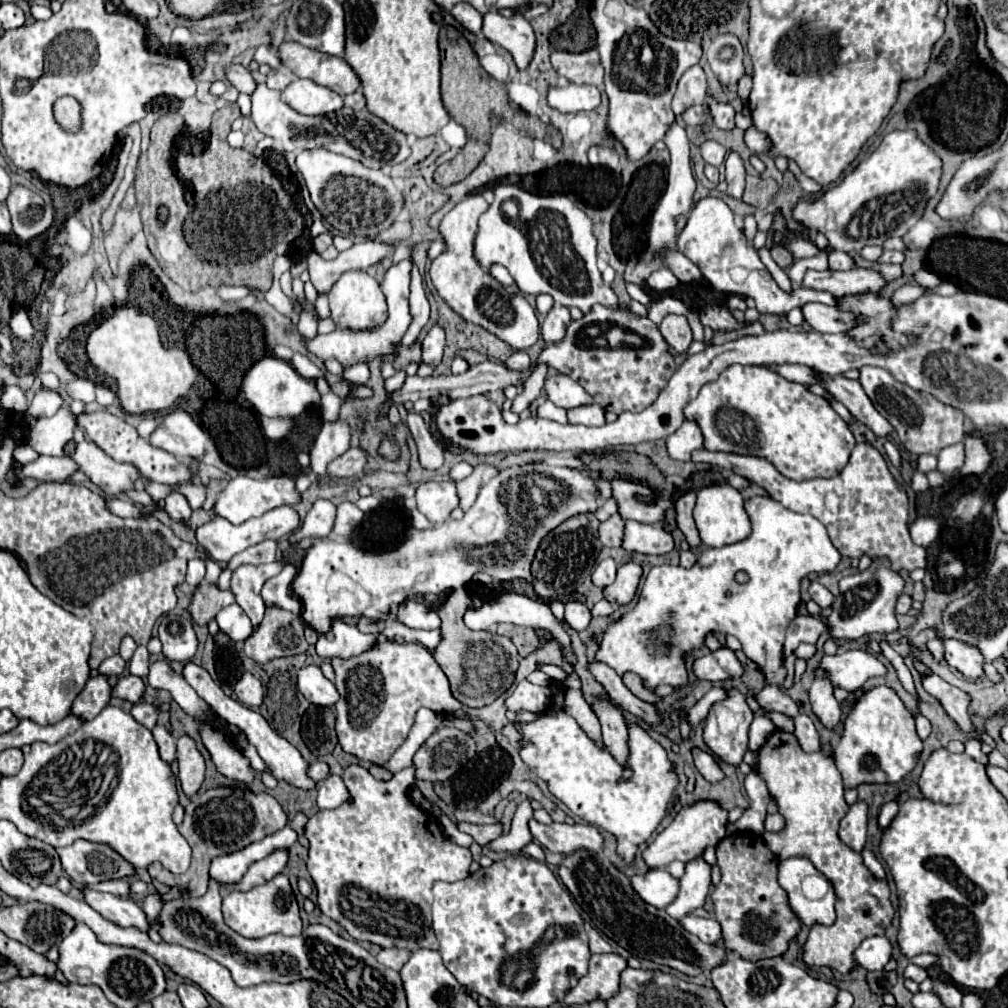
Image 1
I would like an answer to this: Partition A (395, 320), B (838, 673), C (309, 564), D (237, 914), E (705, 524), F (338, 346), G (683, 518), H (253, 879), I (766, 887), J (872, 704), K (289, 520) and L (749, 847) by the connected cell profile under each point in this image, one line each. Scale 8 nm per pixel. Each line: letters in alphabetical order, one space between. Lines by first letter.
A F
B
C
D
E
G
H
I L
J
K

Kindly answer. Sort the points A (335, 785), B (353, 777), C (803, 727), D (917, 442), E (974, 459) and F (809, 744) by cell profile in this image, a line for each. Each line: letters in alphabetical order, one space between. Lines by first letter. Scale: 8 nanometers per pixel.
A
B
C F
D
E

